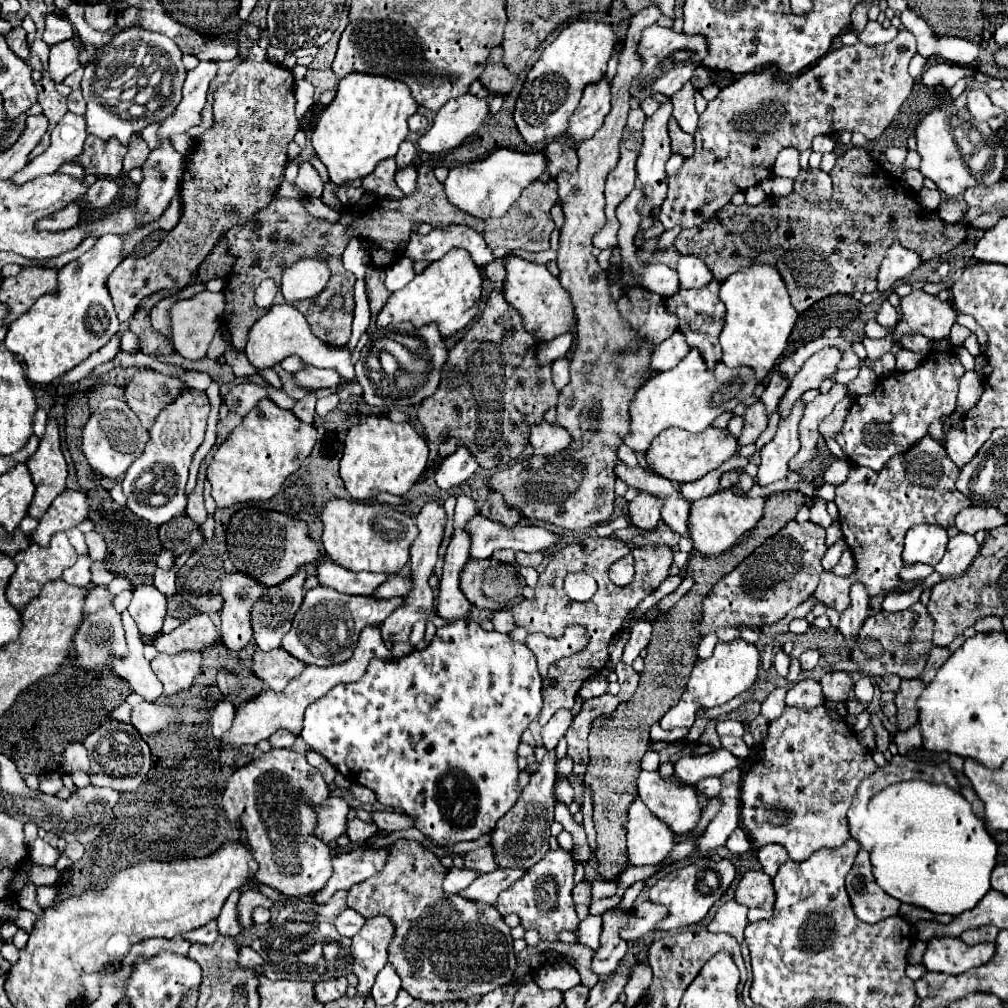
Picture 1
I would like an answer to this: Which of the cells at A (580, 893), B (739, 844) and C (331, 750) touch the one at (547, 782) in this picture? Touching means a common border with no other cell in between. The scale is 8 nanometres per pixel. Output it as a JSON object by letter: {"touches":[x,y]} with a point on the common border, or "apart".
{"A":"apart","B":"apart","C":{"touches":[507,811]}}

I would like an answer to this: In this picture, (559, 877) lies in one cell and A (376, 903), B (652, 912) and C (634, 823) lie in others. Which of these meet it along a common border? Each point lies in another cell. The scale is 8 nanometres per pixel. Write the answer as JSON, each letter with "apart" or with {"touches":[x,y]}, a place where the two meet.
{"A":{"touches":[498,910]},"B":"apart","C":"apart"}

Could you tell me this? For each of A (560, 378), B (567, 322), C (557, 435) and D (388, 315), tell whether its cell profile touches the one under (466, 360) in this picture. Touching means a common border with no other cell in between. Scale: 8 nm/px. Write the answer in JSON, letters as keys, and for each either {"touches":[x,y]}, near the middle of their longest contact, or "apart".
{"A":{"touches":[552,380]},"B":{"touches":[518,315]},"C":{"touches":[531,427]},"D":{"touches":[478,315]}}

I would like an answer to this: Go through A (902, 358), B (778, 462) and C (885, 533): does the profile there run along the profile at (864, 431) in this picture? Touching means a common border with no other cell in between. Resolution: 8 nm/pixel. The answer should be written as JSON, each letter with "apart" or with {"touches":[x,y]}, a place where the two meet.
{"A":{"touches":[911,369]},"B":"apart","C":{"touches":[889,459]}}

